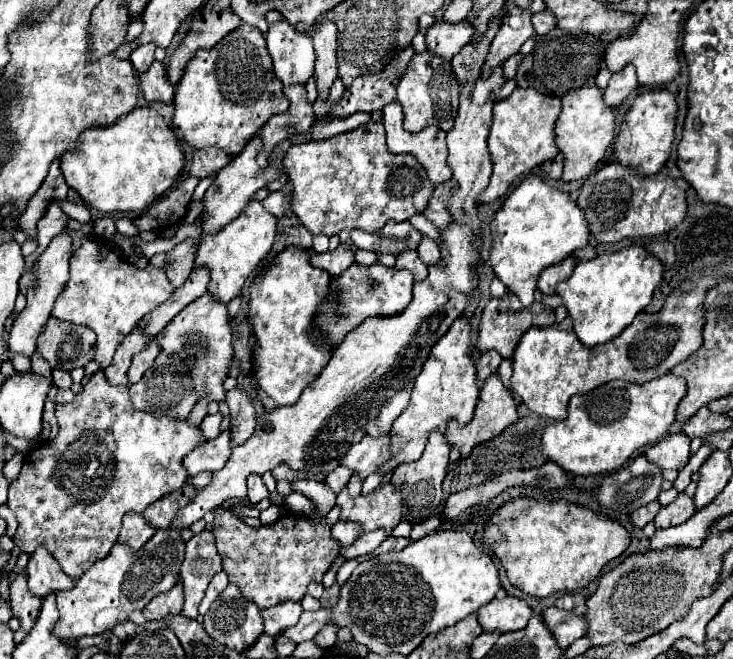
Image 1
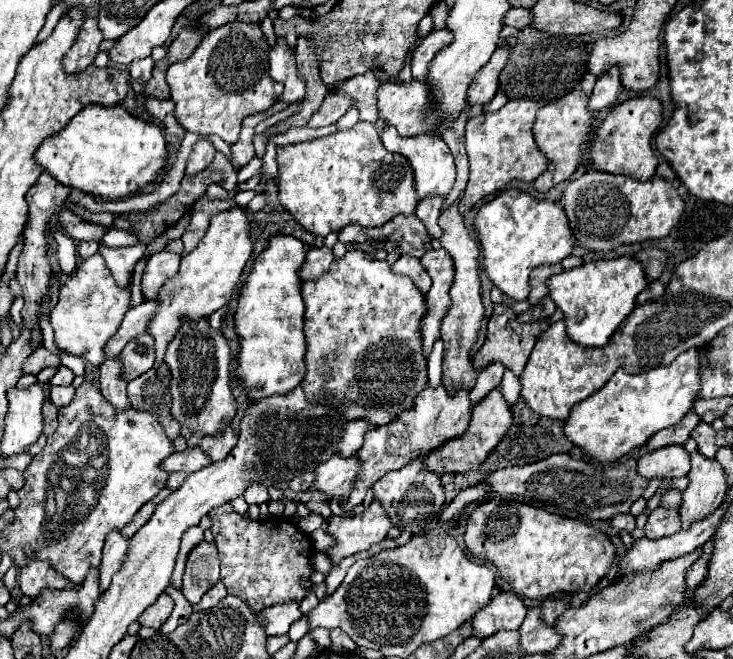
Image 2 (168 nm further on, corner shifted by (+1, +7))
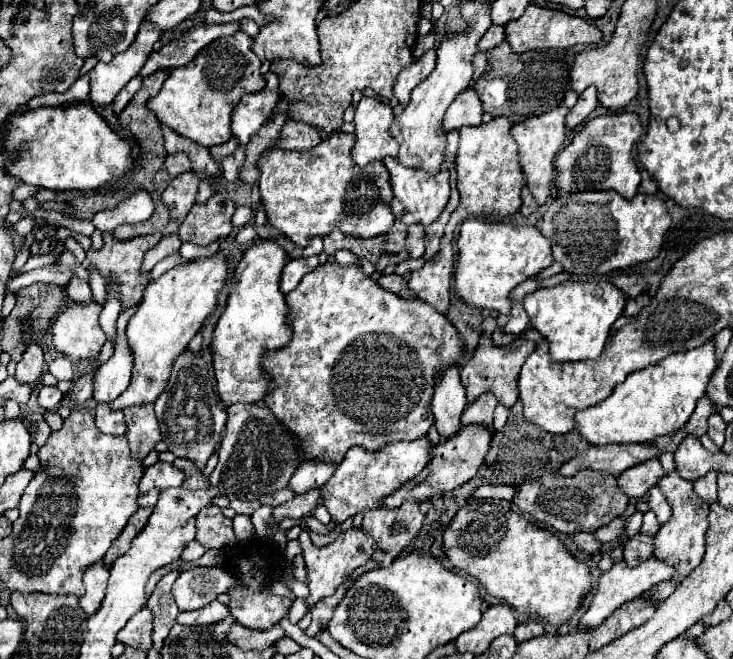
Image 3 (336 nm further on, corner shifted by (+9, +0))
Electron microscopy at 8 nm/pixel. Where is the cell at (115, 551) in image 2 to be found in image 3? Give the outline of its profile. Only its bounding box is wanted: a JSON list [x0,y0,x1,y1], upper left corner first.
[80,561,108,615]

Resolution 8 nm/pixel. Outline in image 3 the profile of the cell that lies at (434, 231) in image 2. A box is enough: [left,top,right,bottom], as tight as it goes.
[408,223,424,259]

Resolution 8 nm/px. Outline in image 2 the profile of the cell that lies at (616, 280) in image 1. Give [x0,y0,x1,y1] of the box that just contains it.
[546,256,648,348]

